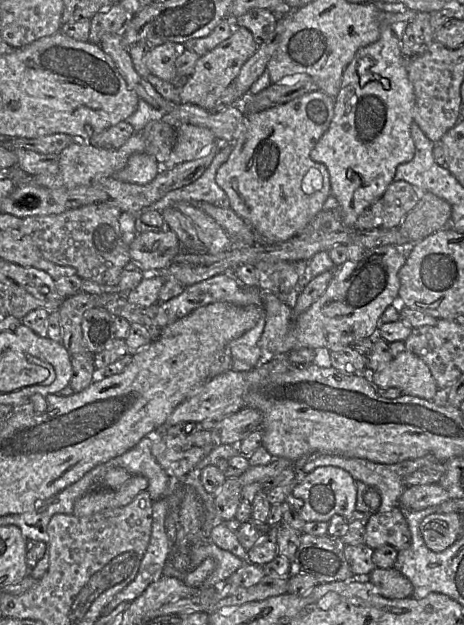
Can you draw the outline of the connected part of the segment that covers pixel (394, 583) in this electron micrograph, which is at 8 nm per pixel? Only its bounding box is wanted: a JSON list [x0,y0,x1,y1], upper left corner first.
[369,567,414,599]

